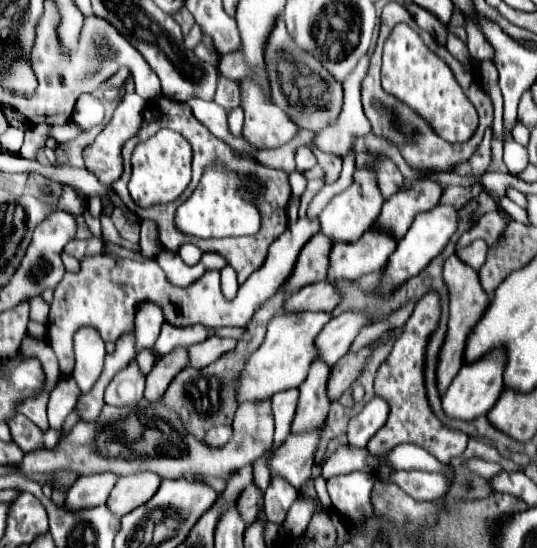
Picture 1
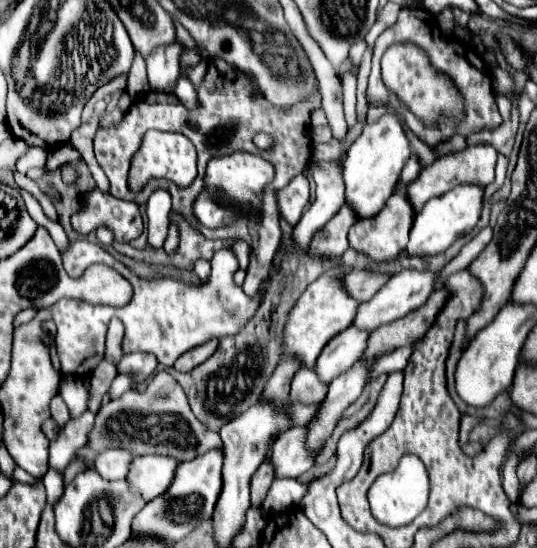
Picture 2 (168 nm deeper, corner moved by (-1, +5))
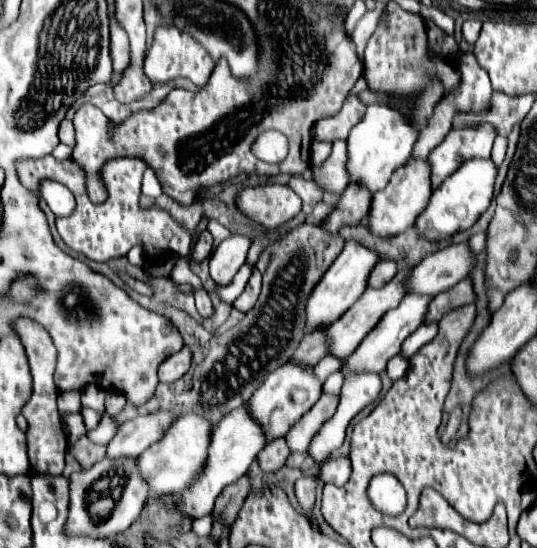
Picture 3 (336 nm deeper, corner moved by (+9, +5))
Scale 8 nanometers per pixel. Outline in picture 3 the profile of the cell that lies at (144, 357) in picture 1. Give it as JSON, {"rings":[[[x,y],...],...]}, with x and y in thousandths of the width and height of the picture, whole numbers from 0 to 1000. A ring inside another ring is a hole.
{"rings":[[[155,745],[149,748],[149,757],[153,757],[153,765],[156,765],[156,772],[160,772],[160,786],[168,786],[168,783],[175,783],[182,772],[186,772],[186,757],[179,754],[179,750],[171,746]]]}

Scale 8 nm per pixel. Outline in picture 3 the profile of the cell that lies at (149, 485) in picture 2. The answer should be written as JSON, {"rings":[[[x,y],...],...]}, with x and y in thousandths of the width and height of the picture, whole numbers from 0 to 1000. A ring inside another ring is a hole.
{"rings":[[[365,754],[335,757],[331,768],[313,783],[309,797],[287,808],[257,834],[257,852],[279,885],[279,900],[320,903],[346,892],[346,885],[358,885],[384,852],[391,790],[395,790],[395,776],[380,761],[369,761]]]}

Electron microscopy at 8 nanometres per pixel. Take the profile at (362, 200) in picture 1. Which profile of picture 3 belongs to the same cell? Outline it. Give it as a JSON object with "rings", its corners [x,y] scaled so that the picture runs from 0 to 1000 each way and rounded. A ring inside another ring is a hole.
{"rings":[[[711,188],[685,192],[674,221],[659,228],[648,250],[648,312],[652,327],[682,338],[693,352],[715,345],[730,323],[730,316],[749,305],[767,283],[767,268],[778,254],[778,235],[764,224],[760,210],[719,195]]]}

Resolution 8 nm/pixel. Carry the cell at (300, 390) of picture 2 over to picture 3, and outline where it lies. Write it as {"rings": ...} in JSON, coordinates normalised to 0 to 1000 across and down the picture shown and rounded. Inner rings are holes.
{"rings":[[[603,651],[588,670],[585,670],[585,677],[588,677],[588,684],[600,692],[600,695],[607,695],[607,688],[615,684],[615,681],[622,681],[622,677],[633,677],[637,673],[637,666],[641,666],[644,659],[641,655],[626,655],[626,651]]]}

